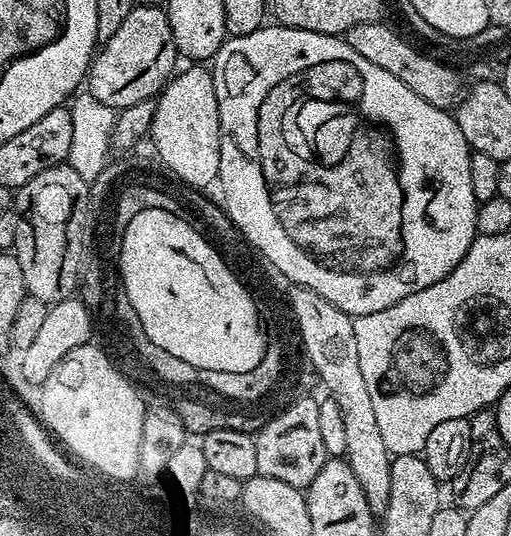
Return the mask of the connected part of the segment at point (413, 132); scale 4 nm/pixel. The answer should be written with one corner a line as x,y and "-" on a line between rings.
264,25
253,33
230,36
215,54
210,72
217,89
219,110
221,161
217,187
223,190
221,207
247,243
259,255
263,254
270,266
281,269
288,284
309,289
337,305
346,315
358,317
381,313
381,309
389,309
389,305
397,305
397,301
405,301
405,297
437,285
469,253
469,245
477,237
477,204
469,178
472,150
450,110
429,105
409,85
397,81
393,73
385,73
373,61
365,61
361,53
353,53
346,38
309,33
305,29

